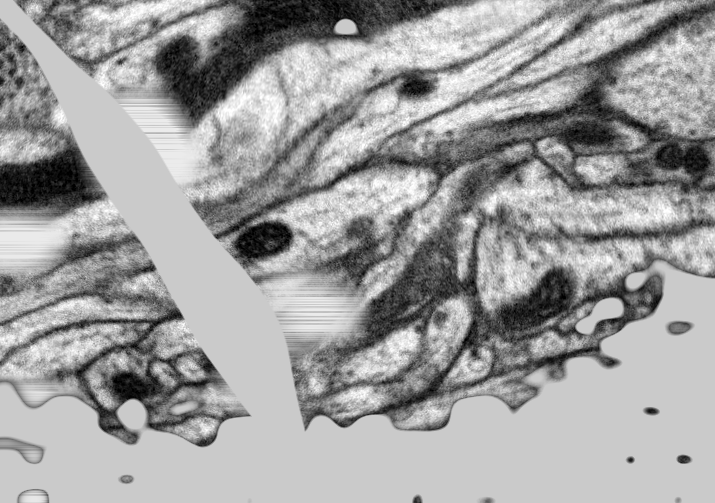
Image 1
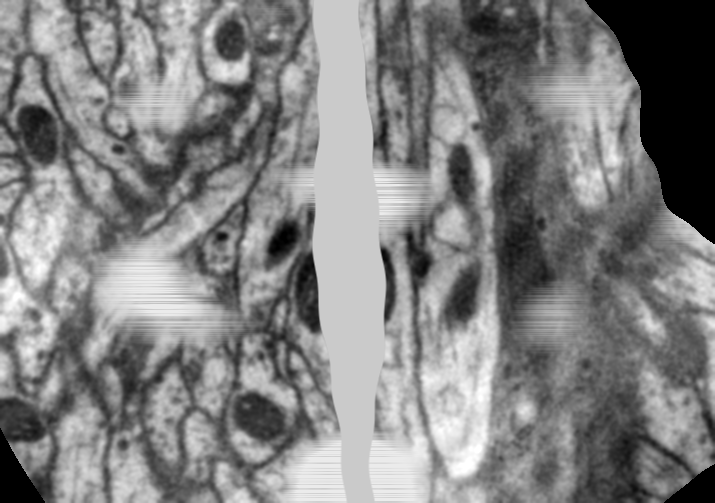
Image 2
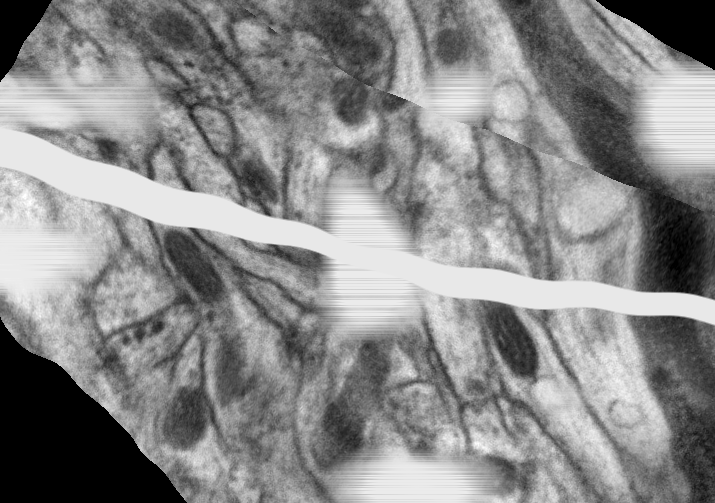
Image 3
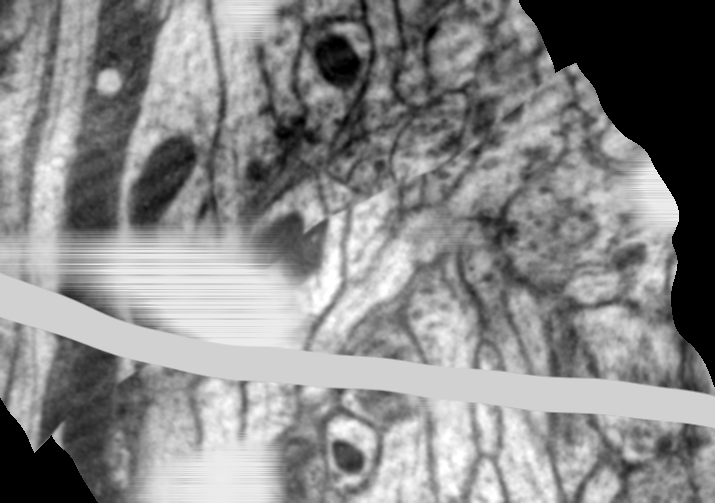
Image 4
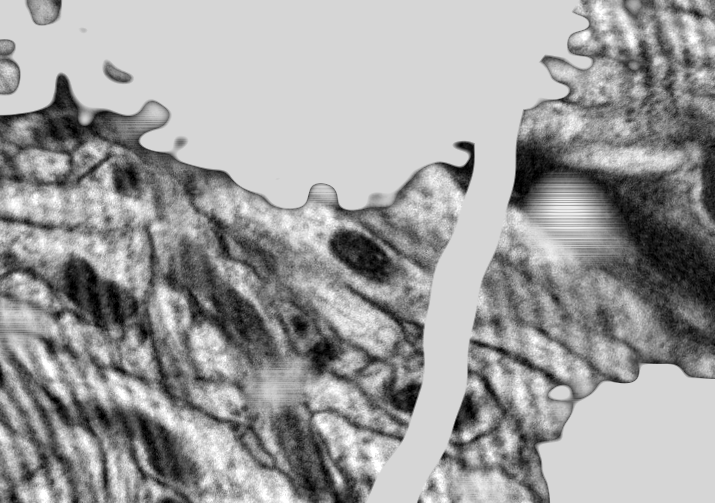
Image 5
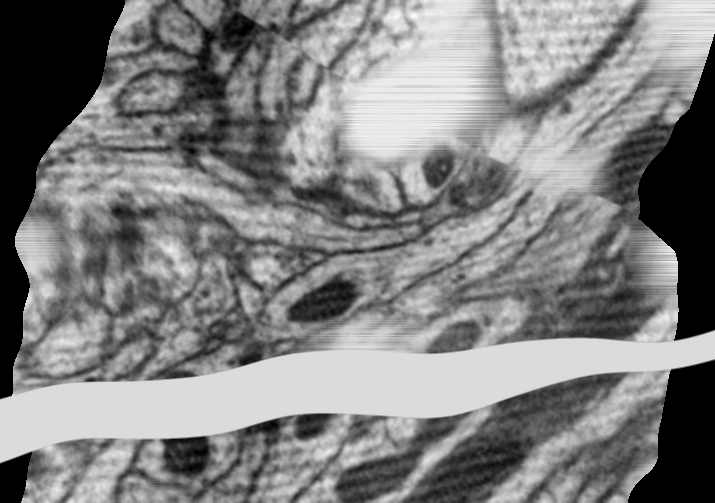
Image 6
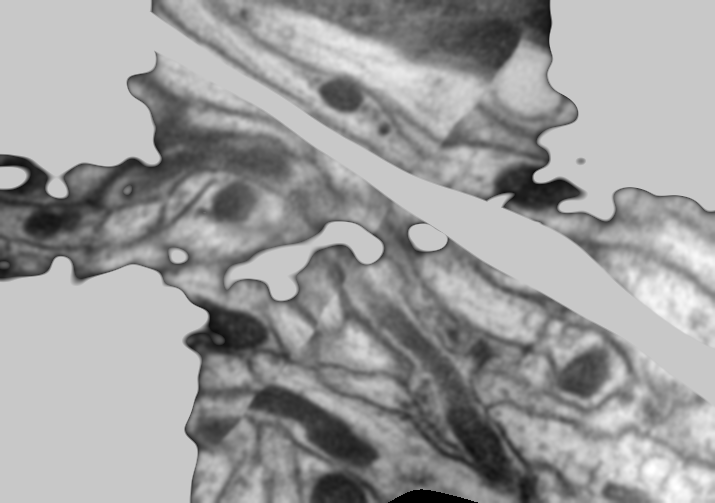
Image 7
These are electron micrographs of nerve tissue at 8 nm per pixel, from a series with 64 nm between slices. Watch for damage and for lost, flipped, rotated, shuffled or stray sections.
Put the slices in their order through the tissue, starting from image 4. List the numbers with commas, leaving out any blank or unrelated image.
4, 6, 2, 3, 7, 5, 1

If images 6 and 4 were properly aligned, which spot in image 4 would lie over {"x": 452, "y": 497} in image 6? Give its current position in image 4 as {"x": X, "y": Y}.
{"x": 84, "y": 215}

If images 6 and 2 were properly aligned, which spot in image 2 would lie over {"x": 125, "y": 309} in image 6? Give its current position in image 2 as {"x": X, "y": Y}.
{"x": 150, "y": 408}

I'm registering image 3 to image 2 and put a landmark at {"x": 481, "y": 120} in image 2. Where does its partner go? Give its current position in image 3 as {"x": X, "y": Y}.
{"x": 543, "y": 86}

